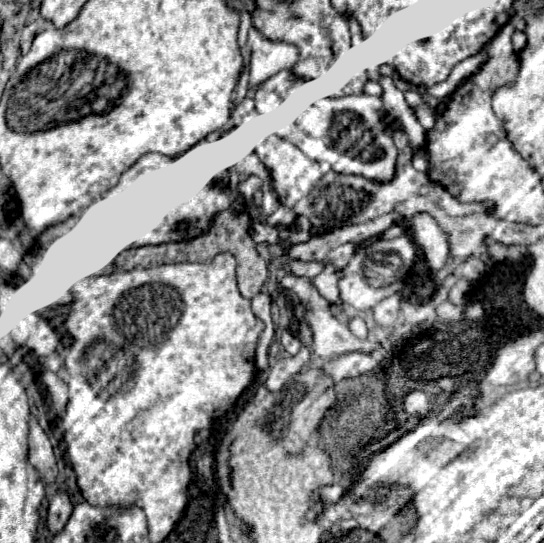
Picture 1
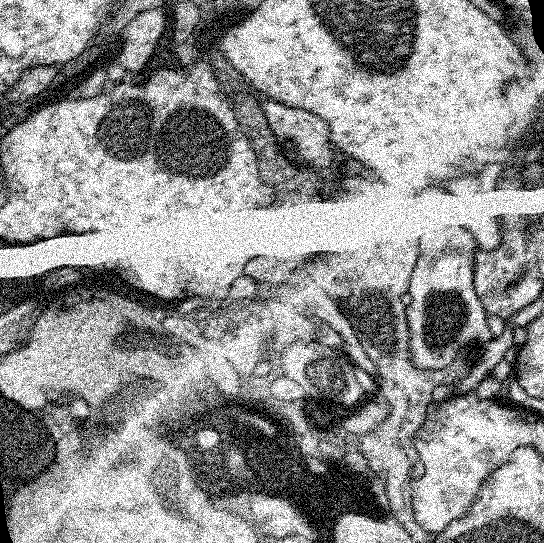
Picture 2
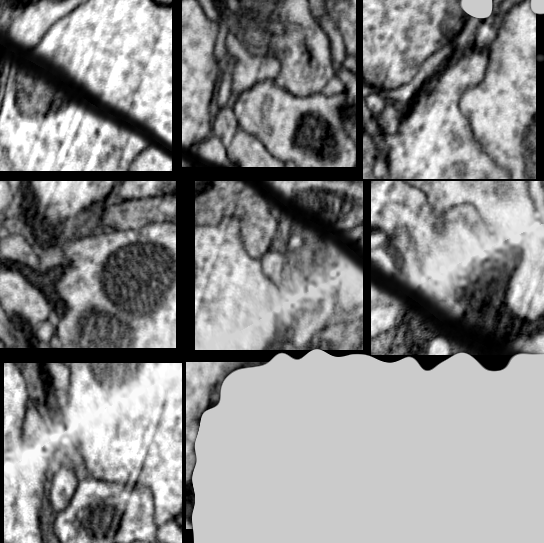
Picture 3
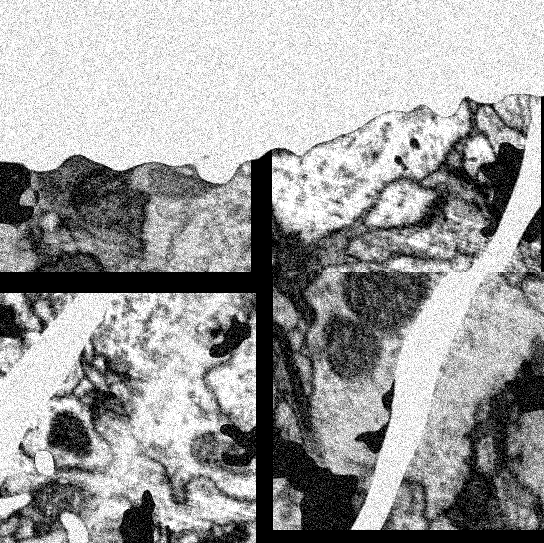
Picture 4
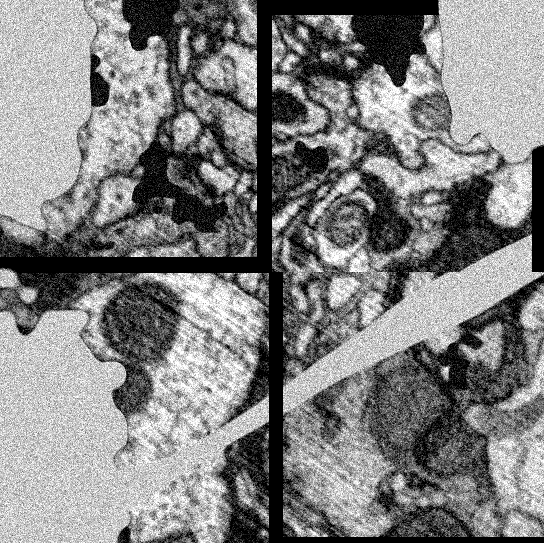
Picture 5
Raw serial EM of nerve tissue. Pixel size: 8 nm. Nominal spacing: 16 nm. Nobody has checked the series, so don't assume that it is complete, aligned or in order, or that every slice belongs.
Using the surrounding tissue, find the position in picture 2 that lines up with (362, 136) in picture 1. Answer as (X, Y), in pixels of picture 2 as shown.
(447, 330)

